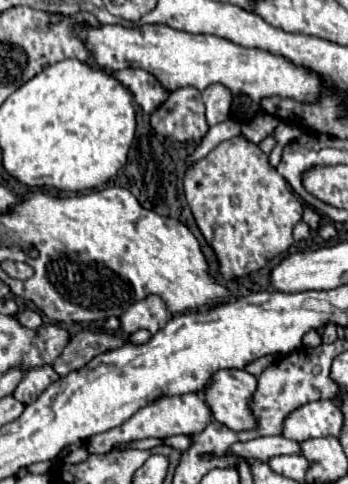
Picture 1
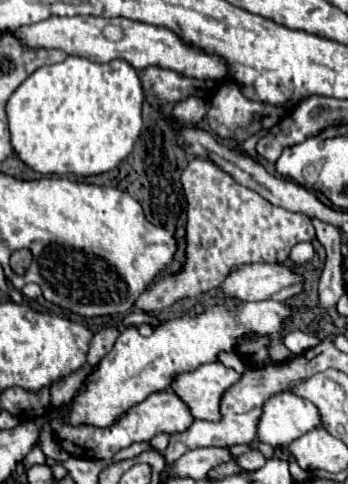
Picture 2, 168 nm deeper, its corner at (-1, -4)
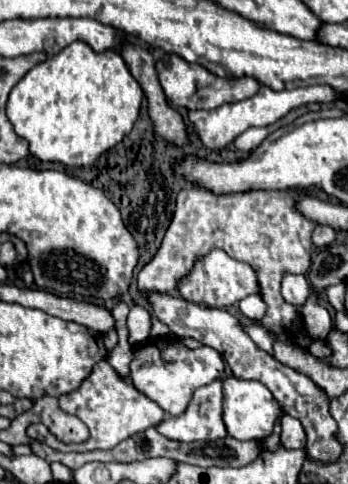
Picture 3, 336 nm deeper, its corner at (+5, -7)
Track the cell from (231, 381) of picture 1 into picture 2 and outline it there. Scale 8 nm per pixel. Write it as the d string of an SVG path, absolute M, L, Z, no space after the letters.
M221 362L203 364L195 372L175 378L171 390L189 406L193 418L219 422L223 394L241 380L241 374Z

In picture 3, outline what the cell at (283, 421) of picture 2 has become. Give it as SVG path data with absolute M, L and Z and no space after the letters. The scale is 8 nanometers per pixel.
M235 375L221 379L221 383L223 383L223 423L227 429L227 435L239 441L249 441L249 439L263 441L265 437L269 437L273 431L275 419L283 415L271 391L259 381L253 381L253 379L247 381Z

